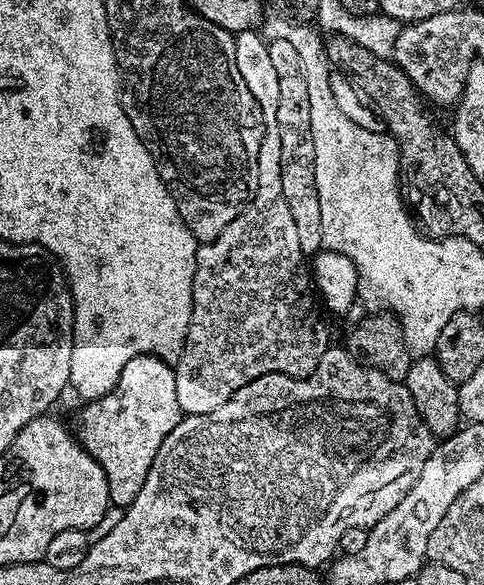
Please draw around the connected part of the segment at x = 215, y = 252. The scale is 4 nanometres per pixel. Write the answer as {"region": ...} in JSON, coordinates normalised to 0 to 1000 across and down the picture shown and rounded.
{"region":[[[550,238],[537,253],[537,304],[529,328],[521,332],[517,349],[469,385],[440,412],[419,414],[405,427],[405,462],[397,492],[397,537],[388,554],[388,571],[380,581],[380,598],[370,617],[362,619],[364,660],[368,662],[368,696],[380,709],[426,709],[442,696],[459,696],[483,668],[508,662],[525,648],[560,638],[581,638],[601,644],[636,644],[657,627],[665,607],[680,597],[678,562],[661,544],[655,509],[649,506],[649,482],[640,472],[640,453],[624,422],[616,422],[616,400],[607,390],[607,374],[599,368],[599,347],[583,335],[583,251],[568,238]]]}

